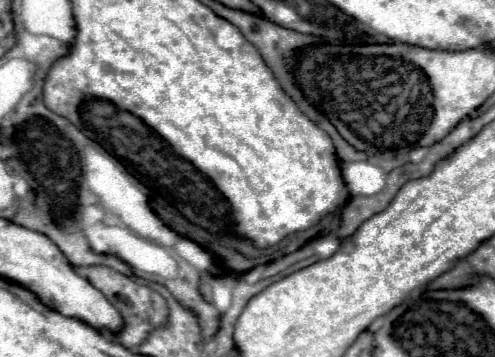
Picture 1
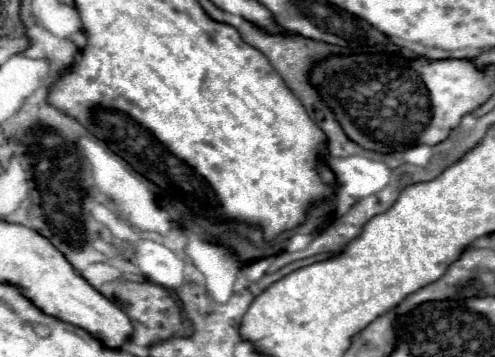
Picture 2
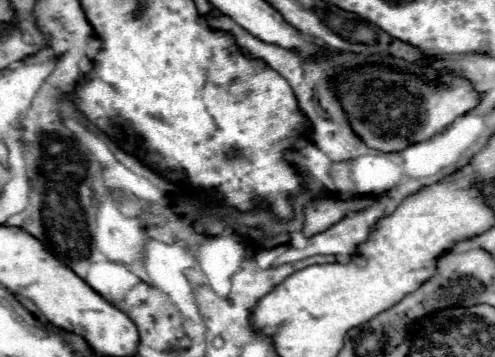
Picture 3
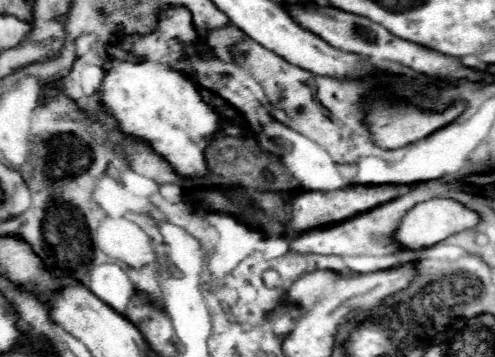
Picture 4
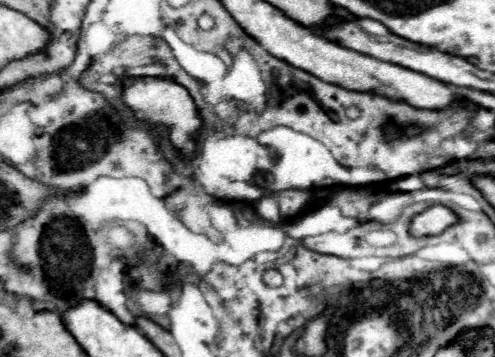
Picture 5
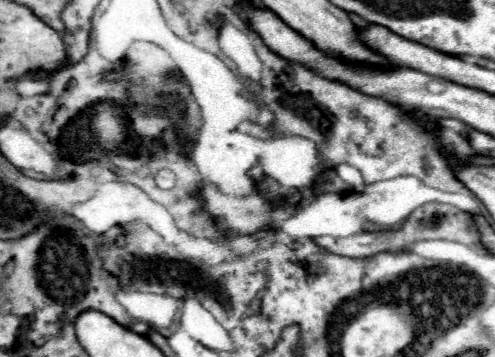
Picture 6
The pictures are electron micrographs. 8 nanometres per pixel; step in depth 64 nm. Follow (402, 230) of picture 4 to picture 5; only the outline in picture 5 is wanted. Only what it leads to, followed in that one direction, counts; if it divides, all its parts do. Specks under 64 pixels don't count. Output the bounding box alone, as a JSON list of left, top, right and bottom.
[408,204,458,238]

